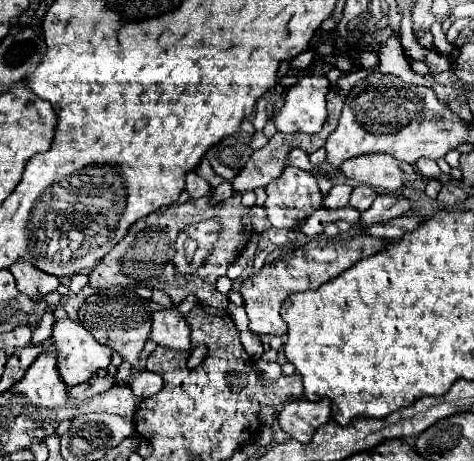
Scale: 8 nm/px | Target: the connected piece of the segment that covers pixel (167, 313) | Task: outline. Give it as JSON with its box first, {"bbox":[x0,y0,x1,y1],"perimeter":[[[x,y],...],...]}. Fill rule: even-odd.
{"bbox":[150,310,190,350],"perimeter":[[[160,310],[152,316],[152,332],[150,340],[158,346],[172,350],[188,350],[190,348],[190,328],[186,326],[186,318],[176,310]]]}

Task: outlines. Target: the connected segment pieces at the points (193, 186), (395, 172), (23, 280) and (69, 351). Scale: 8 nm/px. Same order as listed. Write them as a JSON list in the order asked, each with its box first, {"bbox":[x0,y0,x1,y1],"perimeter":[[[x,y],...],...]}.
[{"bbox":[186,172,210,198],"perimeter":[[[188,172],[186,174],[186,190],[192,198],[202,198],[210,194],[210,186],[206,180],[202,180],[196,172]]]},{"bbox":[340,154,416,192],"perimeter":[[[362,154],[342,162],[340,172],[346,178],[362,182],[366,186],[394,192],[416,178],[414,166],[392,158],[390,154]]]},{"bbox":[10,262,60,296],"perimeter":[[[16,262],[10,272],[14,274],[16,278],[16,284],[18,284],[18,290],[22,290],[24,294],[30,294],[30,296],[36,296],[36,294],[48,294],[48,292],[54,292],[60,284],[58,278],[54,278],[52,274],[44,274],[42,270],[38,270],[34,264],[30,262]]]},{"bbox":[52,318,112,386],"perimeter":[[[64,318],[52,328],[52,346],[58,352],[58,370],[70,386],[86,382],[96,370],[108,368],[112,350],[94,342],[82,324]]]}]

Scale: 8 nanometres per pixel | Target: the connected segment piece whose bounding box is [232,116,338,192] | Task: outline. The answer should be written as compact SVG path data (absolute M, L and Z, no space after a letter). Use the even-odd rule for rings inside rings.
M328 116L326 124L322 126L322 130L320 130L318 134L312 134L310 136L299 133L282 134L282 132L276 132L264 148L256 150L256 152L248 158L246 166L244 166L244 168L240 170L240 174L232 180L234 190L236 190L236 192L244 192L244 190L254 190L254 188L264 188L264 186L268 186L272 180L276 180L276 178L278 178L278 174L282 174L282 170L284 170L284 162L286 162L286 154L288 154L288 150L290 150L290 148L296 148L296 146L298 146L298 148L306 150L308 154L316 152L318 148L322 148L322 146L324 146L324 142L326 142L328 134L336 128L336 124L338 124L338 116Z

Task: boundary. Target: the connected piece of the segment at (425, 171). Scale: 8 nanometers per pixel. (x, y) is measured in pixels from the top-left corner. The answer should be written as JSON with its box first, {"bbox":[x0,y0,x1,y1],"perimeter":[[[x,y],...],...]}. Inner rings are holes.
{"bbox":[416,158,440,178],"perimeter":[[[420,158],[420,160],[416,162],[416,168],[418,168],[418,172],[420,172],[422,176],[426,176],[426,178],[438,178],[438,176],[440,176],[440,168],[438,168],[438,164],[436,164],[434,160]]]}

